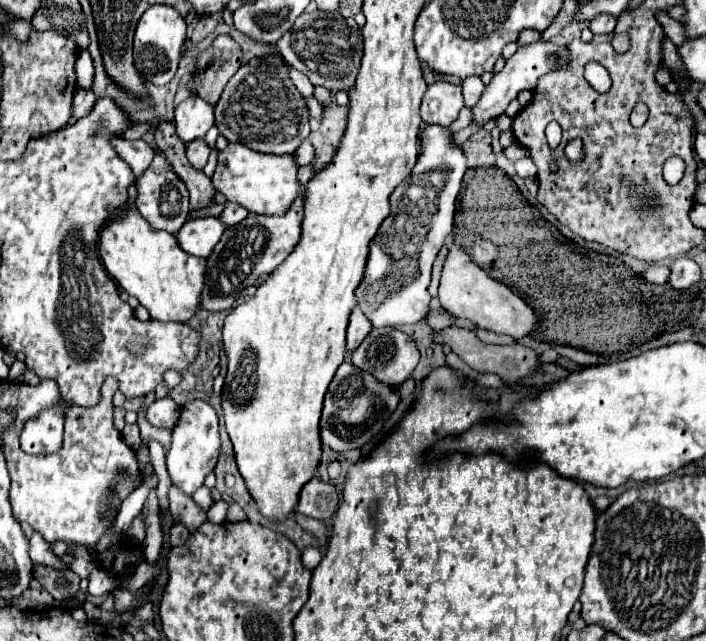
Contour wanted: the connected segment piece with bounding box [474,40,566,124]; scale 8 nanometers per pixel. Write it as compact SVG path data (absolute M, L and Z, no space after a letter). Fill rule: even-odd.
M538 40L538 42L532 42L532 44L524 44L516 50L516 54L512 58L506 60L506 66L502 68L502 72L498 72L492 82L486 86L480 102L474 106L474 122L488 122L490 118L498 116L498 114L504 114L504 110L508 108L508 104L518 96L520 90L534 90L536 88L536 82L548 74L550 70L556 70L566 58L562 58L564 52L560 52L560 58L554 58L554 44L552 42L546 42L546 40ZM546 58L548 58L548 66L546 66Z

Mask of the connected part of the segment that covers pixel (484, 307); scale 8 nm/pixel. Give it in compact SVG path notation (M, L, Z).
M448 242L448 248L450 248L450 254L444 262L440 288L438 288L438 300L450 314L454 314L458 318L468 318L482 330L506 334L516 340L528 336L538 326L538 318L536 318L534 310L520 296L516 296L512 290L508 290L508 286L492 280L454 242Z

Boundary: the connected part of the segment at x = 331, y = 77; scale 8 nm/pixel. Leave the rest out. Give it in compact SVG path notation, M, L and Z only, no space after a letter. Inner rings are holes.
M304 12L276 44L274 48L290 62L292 68L304 72L314 86L324 86L330 92L350 90L356 82L356 74L362 58L362 34L352 18L344 18L340 12Z

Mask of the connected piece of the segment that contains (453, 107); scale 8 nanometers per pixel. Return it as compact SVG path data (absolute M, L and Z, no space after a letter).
M434 82L428 86L422 98L420 116L426 124L450 126L454 120L458 120L462 108L464 108L464 98L460 86L450 82Z

